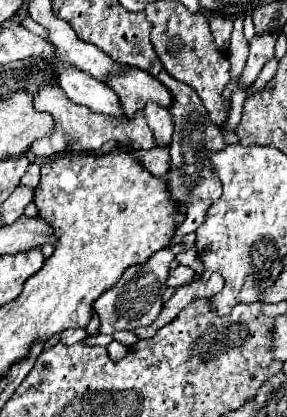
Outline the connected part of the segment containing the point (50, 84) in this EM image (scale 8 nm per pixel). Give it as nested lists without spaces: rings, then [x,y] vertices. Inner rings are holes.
[[[45,76],[43,80],[45,84],[39,88],[39,92],[33,98],[33,104],[39,112],[47,112],[53,116],[55,120],[55,128],[51,134],[47,134],[41,140],[35,140],[31,144],[31,152],[35,156],[41,158],[51,158],[55,154],[63,152],[63,144],[67,144],[71,150],[99,150],[103,146],[103,142],[107,140],[115,140],[119,144],[127,144],[135,150],[151,150],[157,148],[155,144],[155,136],[151,136],[151,128],[147,126],[147,120],[143,116],[143,112],[137,112],[135,118],[125,118],[125,120],[115,120],[115,116],[103,116],[97,112],[91,112],[89,108],[83,108],[81,104],[75,104],[71,100],[67,100],[67,96],[63,96],[63,90],[59,88],[57,82],[53,82],[49,76]]]

